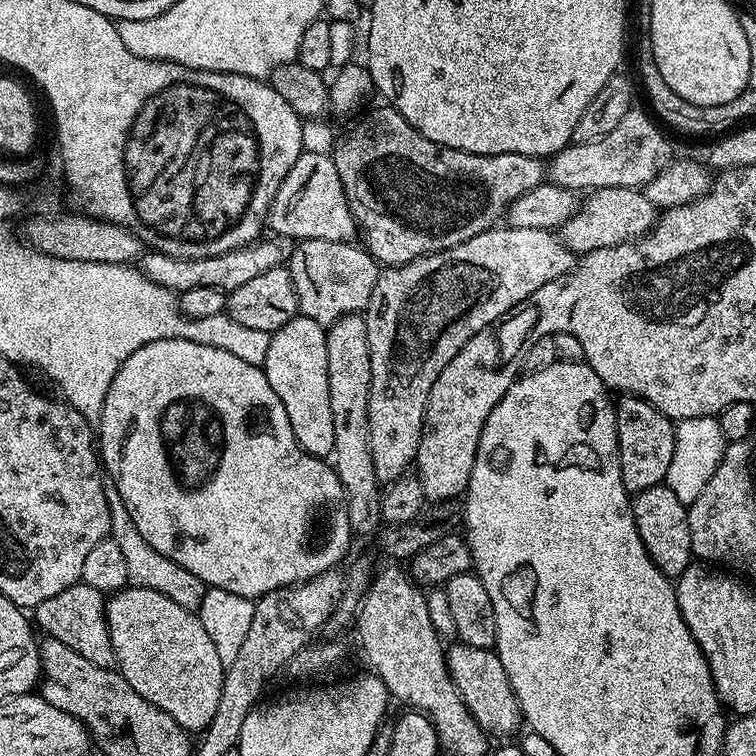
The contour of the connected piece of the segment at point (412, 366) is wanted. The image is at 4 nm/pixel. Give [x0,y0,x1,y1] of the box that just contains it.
[363,226,574,482]

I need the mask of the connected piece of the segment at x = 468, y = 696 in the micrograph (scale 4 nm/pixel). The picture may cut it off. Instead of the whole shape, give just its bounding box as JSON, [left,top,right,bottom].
[446,642,522,738]

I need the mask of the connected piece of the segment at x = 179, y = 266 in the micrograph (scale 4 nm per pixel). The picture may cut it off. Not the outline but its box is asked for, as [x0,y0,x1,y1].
[138,234,293,294]

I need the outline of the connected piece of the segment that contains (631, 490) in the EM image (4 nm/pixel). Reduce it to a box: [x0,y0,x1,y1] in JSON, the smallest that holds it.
[615,395,675,494]

